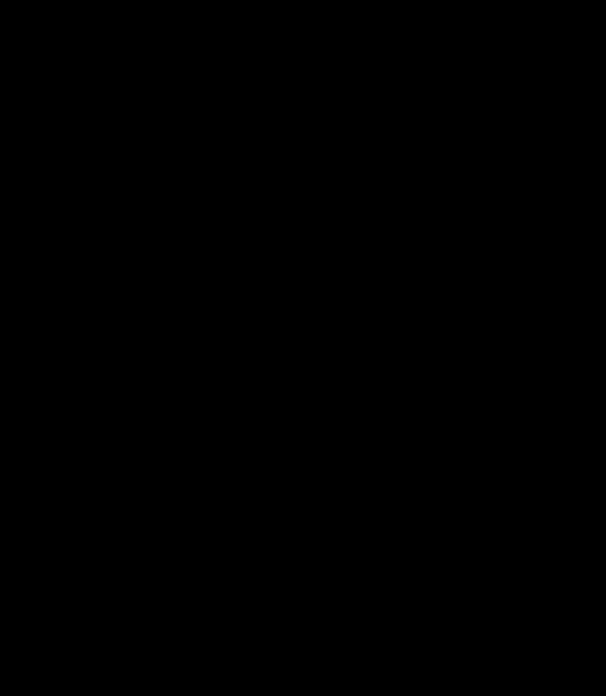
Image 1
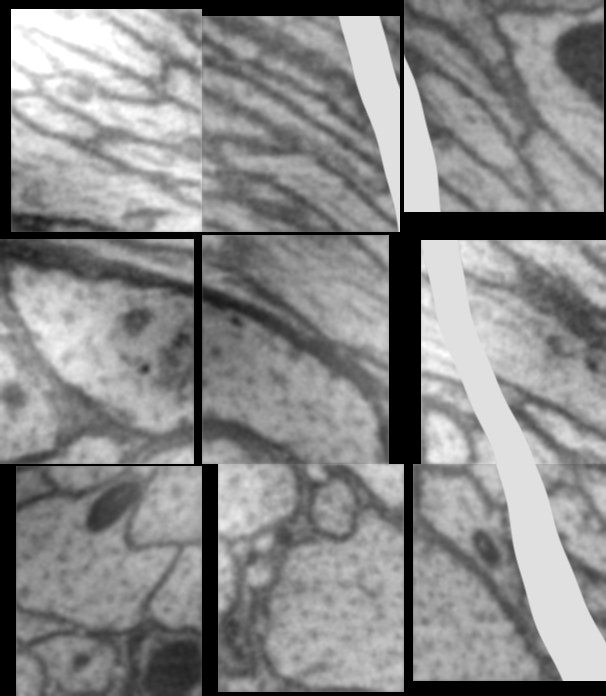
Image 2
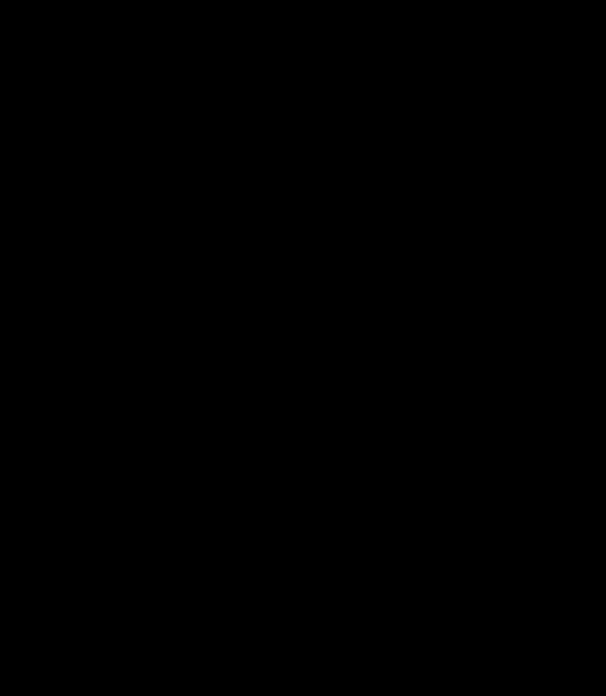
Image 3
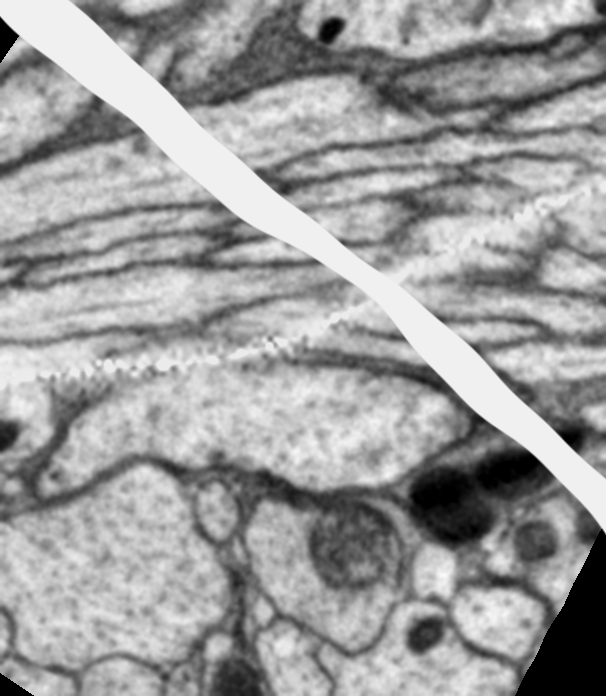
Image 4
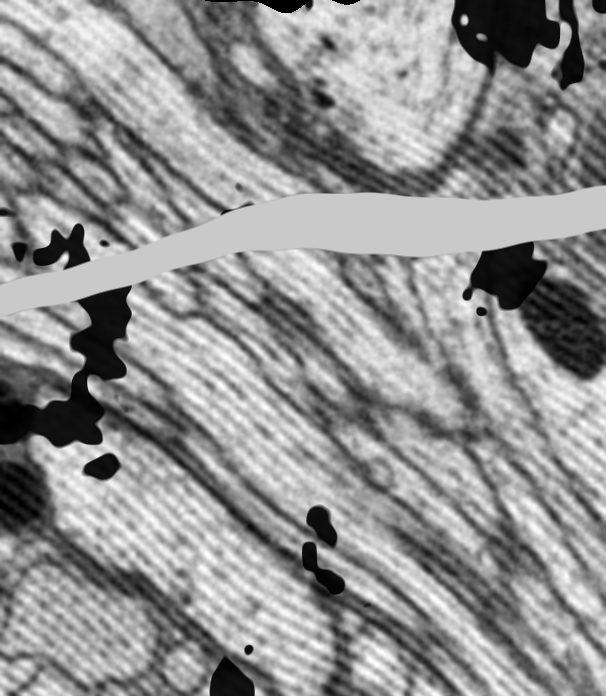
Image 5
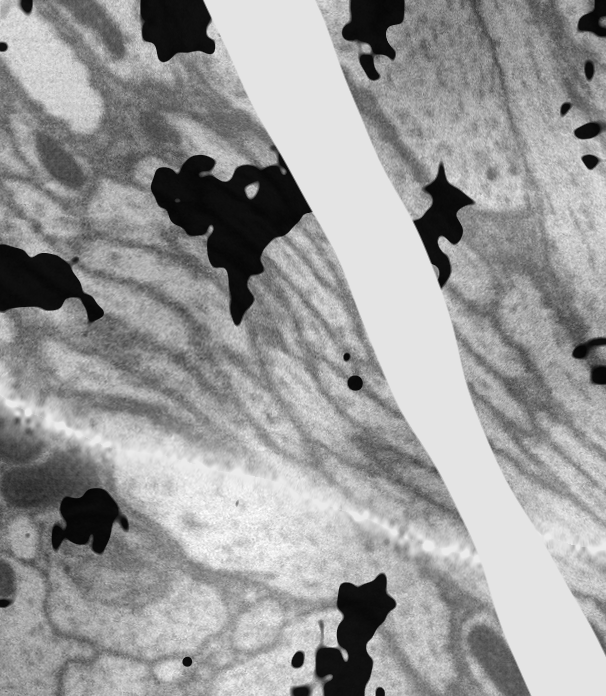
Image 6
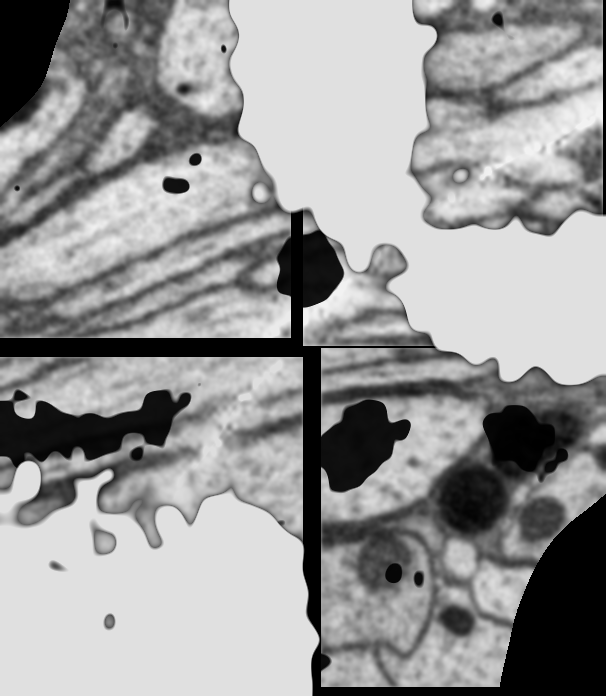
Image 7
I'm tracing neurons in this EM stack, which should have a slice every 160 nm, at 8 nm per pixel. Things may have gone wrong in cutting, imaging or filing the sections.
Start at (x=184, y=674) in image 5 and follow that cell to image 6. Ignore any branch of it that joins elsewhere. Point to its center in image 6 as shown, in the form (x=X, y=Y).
(x=256, y=629)

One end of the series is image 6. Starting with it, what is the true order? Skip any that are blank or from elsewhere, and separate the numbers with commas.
6, 4, 7, 5, 2

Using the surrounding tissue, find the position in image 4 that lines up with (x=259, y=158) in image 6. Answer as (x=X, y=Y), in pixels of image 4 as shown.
(x=487, y=97)

